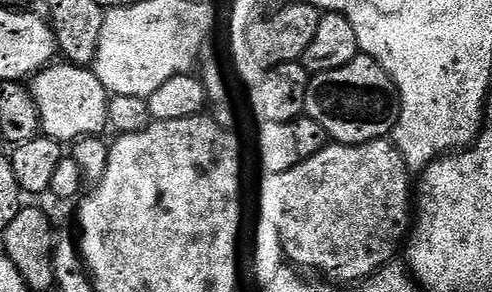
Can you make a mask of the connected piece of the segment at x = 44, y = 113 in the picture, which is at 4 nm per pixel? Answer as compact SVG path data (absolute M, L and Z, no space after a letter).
M73 61L61 62L54 62L38 71L27 87L39 111L43 134L62 145L72 144L73 140L81 139L84 135L100 136L101 130L104 132L107 127L109 92L88 66Z

